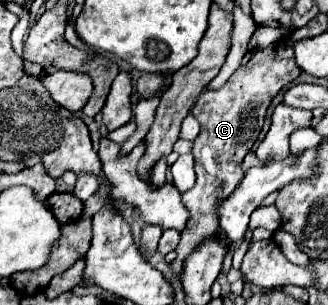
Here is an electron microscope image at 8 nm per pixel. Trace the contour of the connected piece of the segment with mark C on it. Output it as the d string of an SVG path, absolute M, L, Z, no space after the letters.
M276 42L264 50L250 50L240 67L224 84L224 88L216 92L204 90L194 104L192 114L200 122L200 134L194 140L192 148L196 160L196 184L182 194L182 204L190 212L190 224L186 224L186 232L182 232L182 240L176 246L178 256L170 264L178 280L182 272L182 260L190 256L190 252L194 252L194 248L198 248L202 240L210 240L210 236L218 234L218 204L226 200L242 182L244 172L240 168L240 162L254 146L262 130L268 104L278 94L278 90L290 84L298 74L300 68L294 62L294 52L290 44Z

